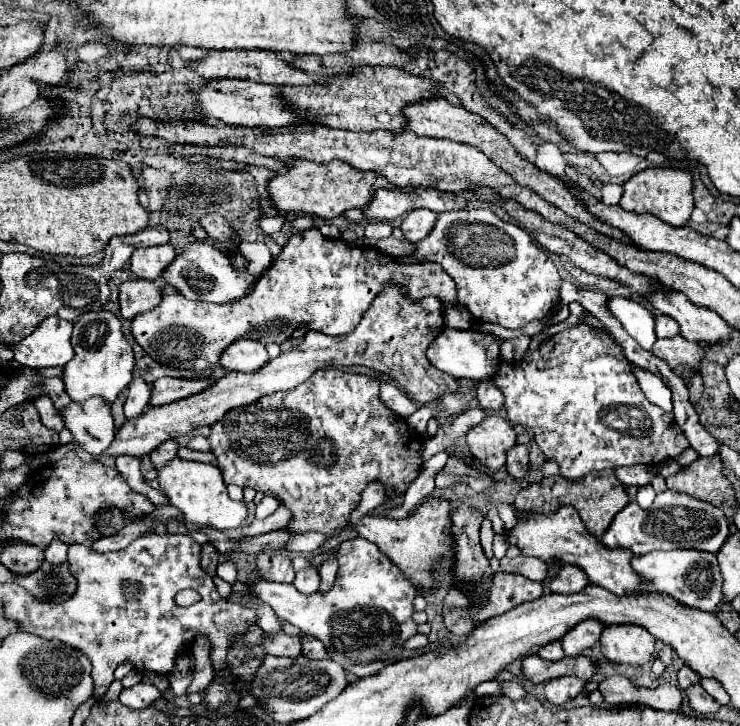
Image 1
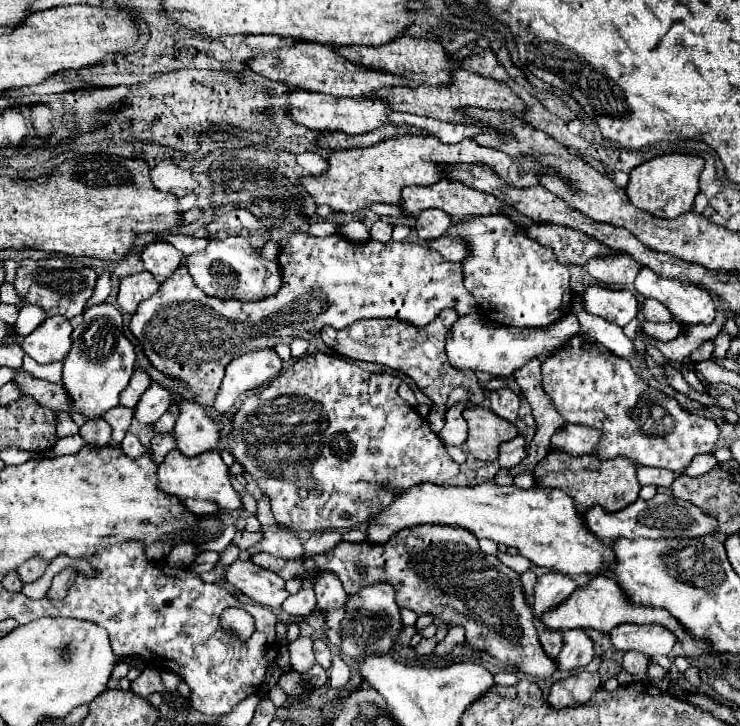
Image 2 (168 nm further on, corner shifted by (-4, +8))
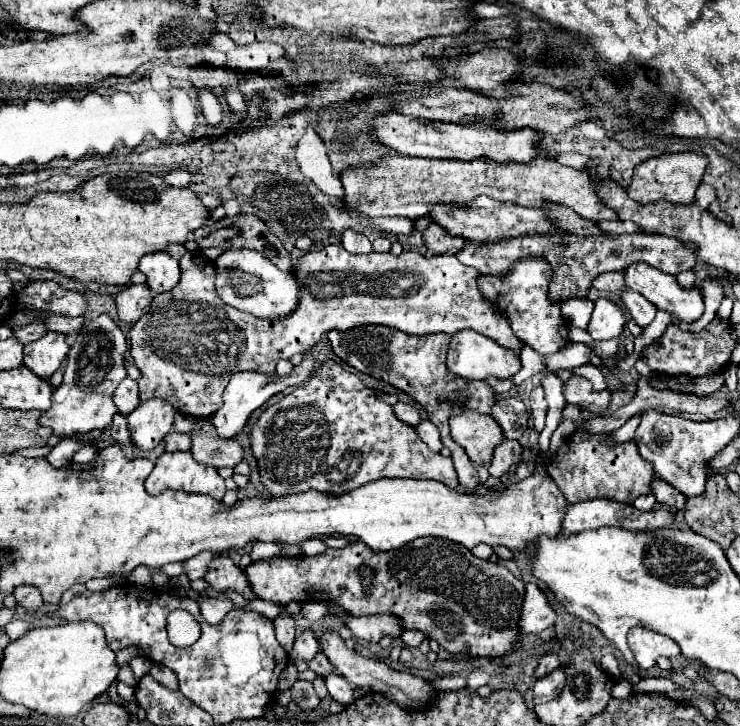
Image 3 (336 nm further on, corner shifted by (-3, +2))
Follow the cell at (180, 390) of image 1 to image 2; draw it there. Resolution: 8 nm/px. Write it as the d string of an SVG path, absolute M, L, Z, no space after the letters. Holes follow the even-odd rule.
M151 383L151 387L143 393L135 407L135 417L141 425L153 425L173 403L173 391L159 383Z

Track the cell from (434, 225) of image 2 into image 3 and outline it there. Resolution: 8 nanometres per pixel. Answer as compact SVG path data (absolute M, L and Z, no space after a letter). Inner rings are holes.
M432 223L422 235L424 235L424 243L432 255L444 255L444 253L454 255L454 253L462 251L462 247L466 245L466 241L460 237L448 237L448 233L444 233L444 229L440 229L440 225L436 225L436 223Z

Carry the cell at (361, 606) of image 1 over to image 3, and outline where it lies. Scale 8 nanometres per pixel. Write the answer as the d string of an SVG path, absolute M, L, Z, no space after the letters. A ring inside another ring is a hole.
M216 557L210 561L208 571L204 575L204 581L214 587L216 591L234 589L246 599L256 599L252 589L248 589L248 579L244 579L244 571L234 565L230 557Z

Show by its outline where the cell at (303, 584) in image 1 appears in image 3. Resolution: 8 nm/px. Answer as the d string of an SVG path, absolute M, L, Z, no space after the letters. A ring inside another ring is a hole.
M304 631L304 633L300 633L296 637L294 647L290 651L290 657L300 659L300 661L312 661L318 651L320 651L320 647L318 647L314 631Z

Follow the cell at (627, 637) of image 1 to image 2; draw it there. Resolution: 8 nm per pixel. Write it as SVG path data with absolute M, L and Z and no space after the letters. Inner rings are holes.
M623 623L611 629L611 643L619 651L637 651L647 657L669 655L677 643L675 635L661 625Z

